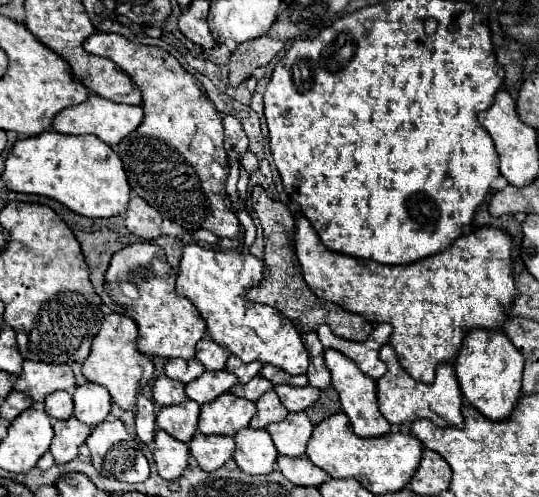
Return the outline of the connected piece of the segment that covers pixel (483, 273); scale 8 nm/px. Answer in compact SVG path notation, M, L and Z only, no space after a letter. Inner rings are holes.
M300 216L296 222L296 236L294 236L296 256L304 274L306 284L310 290L328 302L344 306L346 310L364 316L368 322L388 322L392 326L390 344L394 346L402 368L418 382L432 384L436 378L436 368L440 364L450 364L456 360L462 340L468 332L482 328L482 330L502 330L502 324L508 318L508 310L516 300L516 282L512 274L512 238L492 226L478 228L470 234L460 236L454 240L450 248L420 262L404 264L404 266L384 266L370 260L350 258L332 250L326 250L320 242L318 234L314 232L312 224Z

